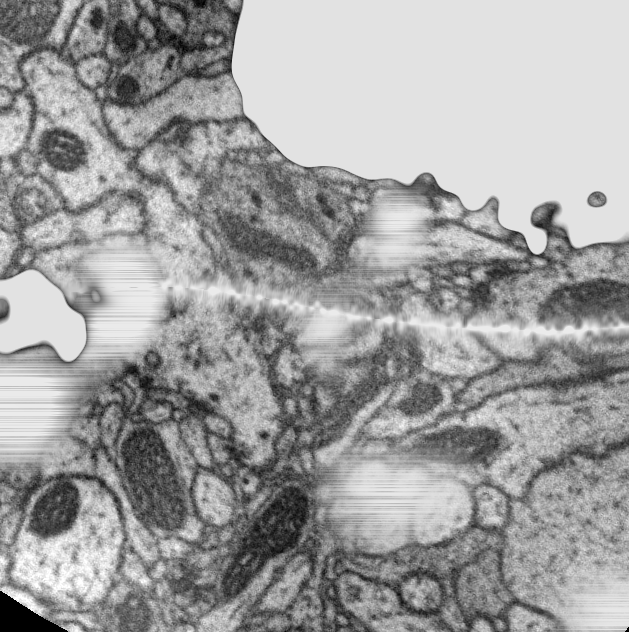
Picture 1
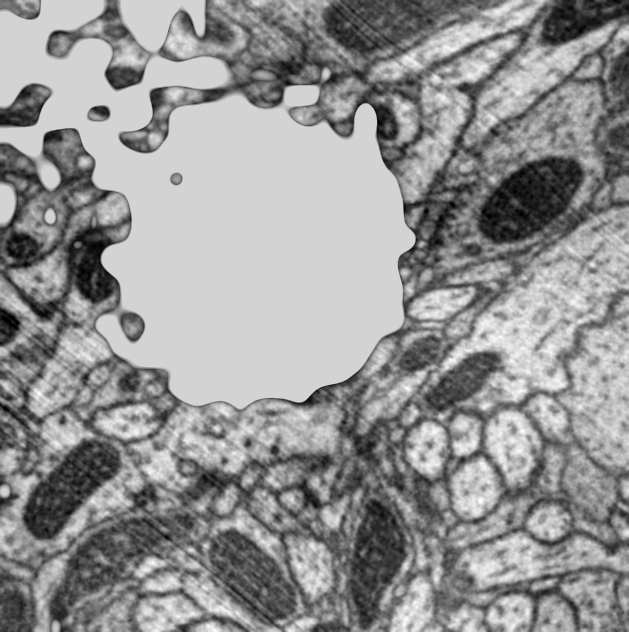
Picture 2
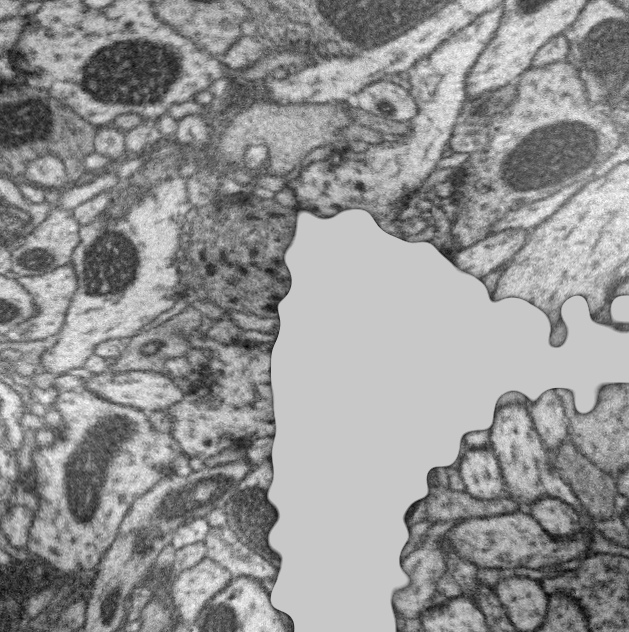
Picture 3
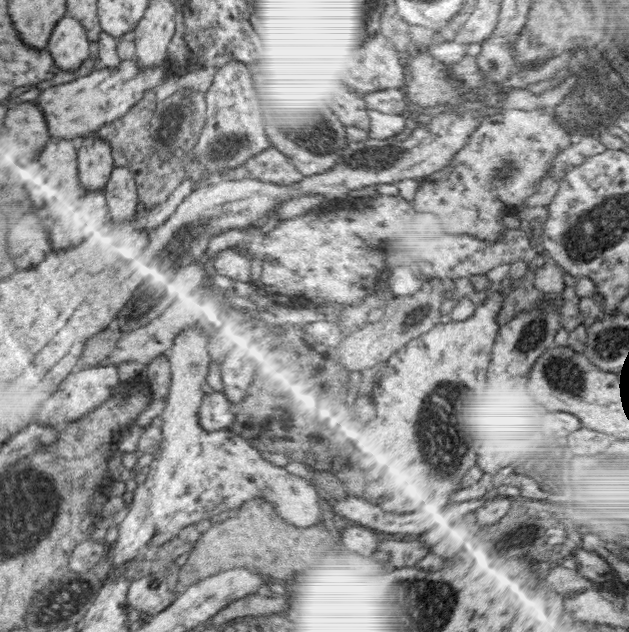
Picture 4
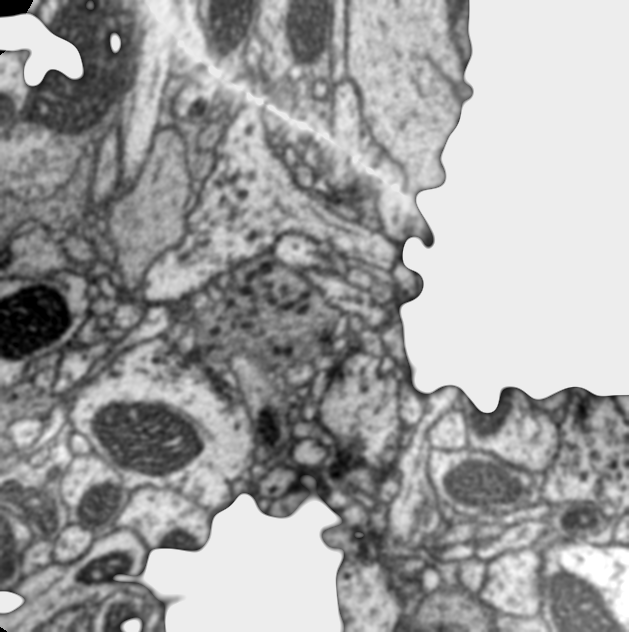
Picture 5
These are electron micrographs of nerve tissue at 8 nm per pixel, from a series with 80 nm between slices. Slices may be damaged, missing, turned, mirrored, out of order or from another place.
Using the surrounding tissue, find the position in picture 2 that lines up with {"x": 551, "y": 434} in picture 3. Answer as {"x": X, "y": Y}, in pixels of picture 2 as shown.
{"x": 556, "y": 445}

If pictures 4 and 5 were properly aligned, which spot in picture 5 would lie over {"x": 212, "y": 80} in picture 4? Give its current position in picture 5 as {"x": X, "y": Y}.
{"x": 553, "y": 425}

